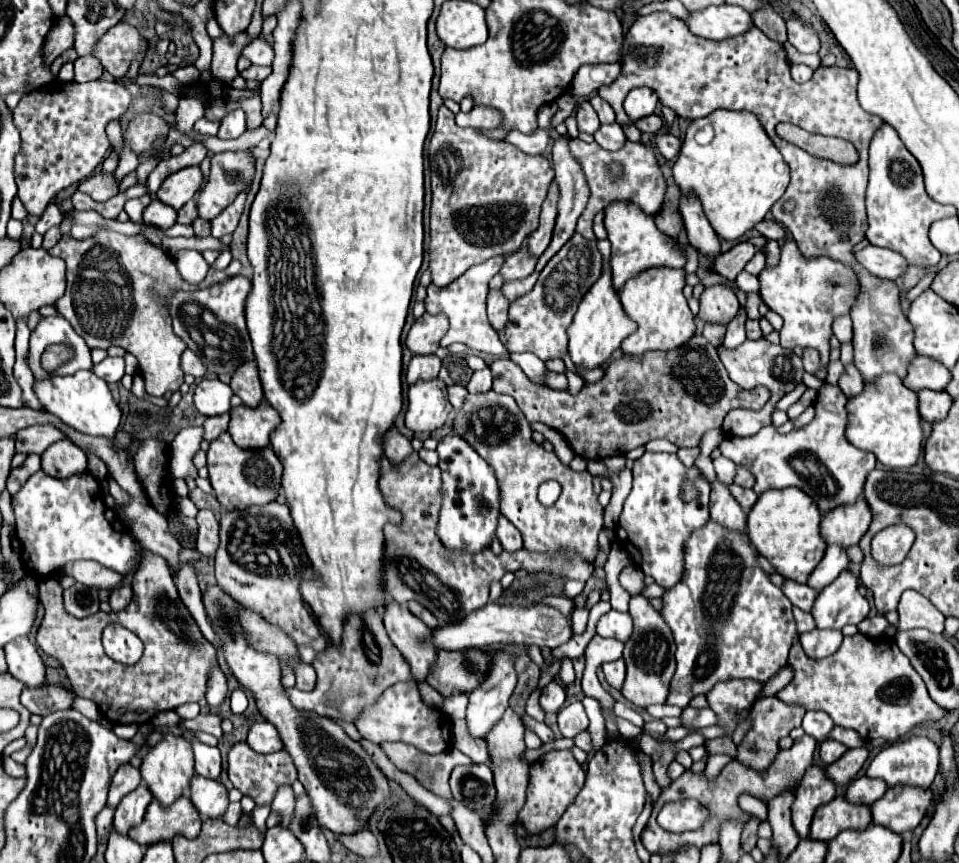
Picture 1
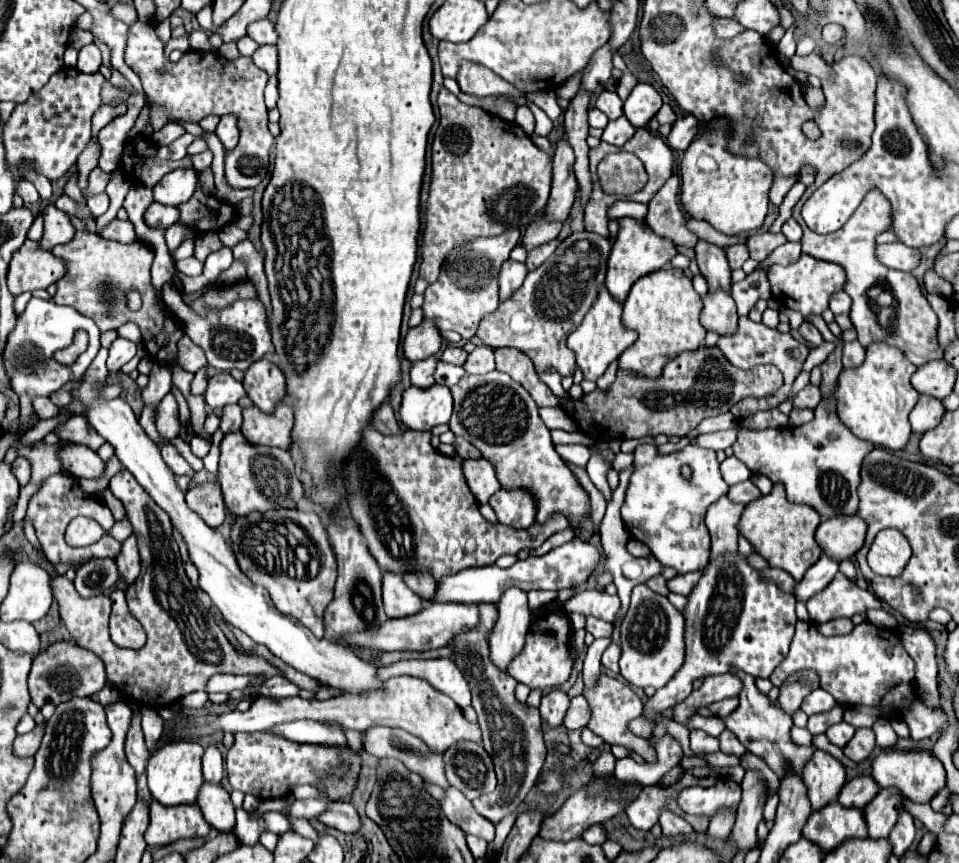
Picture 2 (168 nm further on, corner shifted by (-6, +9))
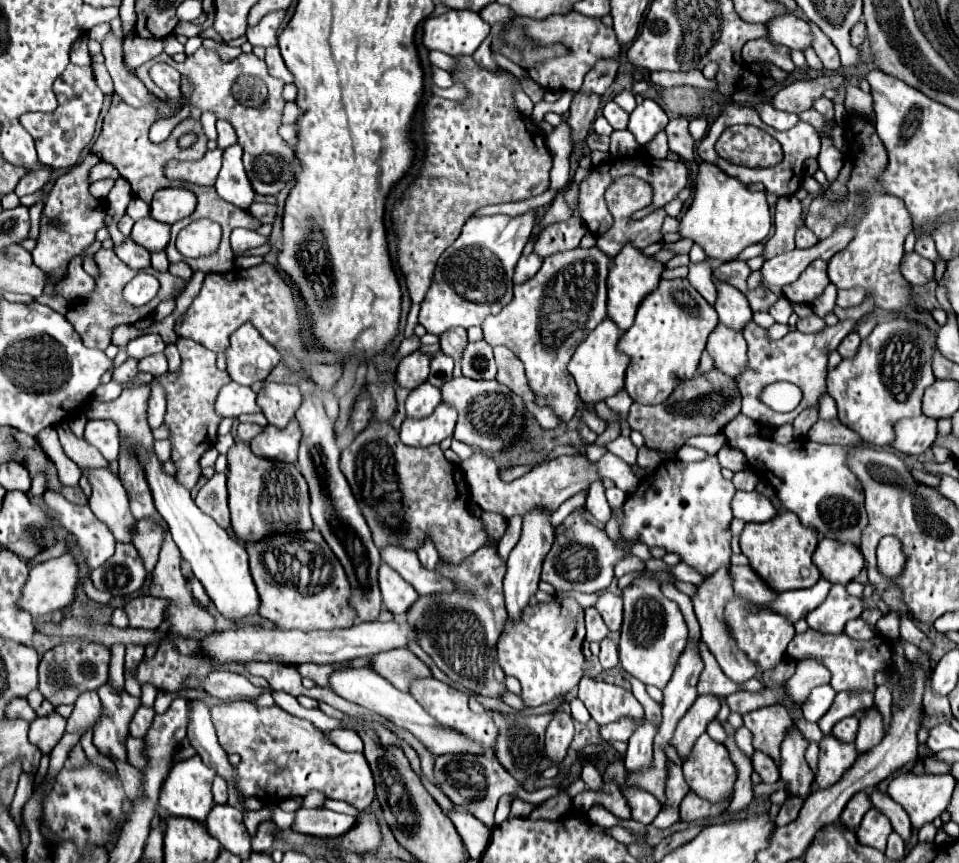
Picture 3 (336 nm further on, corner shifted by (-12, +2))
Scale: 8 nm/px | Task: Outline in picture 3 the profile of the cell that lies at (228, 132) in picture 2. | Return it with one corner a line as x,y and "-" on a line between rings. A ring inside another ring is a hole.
238,143
224,149
222,169
214,187
224,201
240,209
248,209
252,205
256,193
252,191
252,185
248,183
246,171
242,167
242,147

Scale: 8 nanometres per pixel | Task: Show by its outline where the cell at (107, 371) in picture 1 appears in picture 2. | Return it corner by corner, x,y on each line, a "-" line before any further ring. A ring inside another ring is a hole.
116,338
110,346
110,356
106,362
108,372
120,372
120,368
136,356
136,348
138,348
136,342
126,340
126,338

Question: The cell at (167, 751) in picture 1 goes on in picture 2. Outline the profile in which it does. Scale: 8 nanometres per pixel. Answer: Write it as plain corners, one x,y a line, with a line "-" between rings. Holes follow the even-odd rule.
176,740
166,744
164,748
156,750
146,766
148,774
148,788
152,798
156,798
162,806
178,806
178,804
194,804
200,792
202,780
202,752
204,748
198,742

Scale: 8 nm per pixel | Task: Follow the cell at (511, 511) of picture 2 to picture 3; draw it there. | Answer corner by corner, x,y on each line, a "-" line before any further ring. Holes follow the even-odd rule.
474,451
474,455
470,459
466,459
460,467
466,475
472,499
484,511
498,513
506,521
512,519
514,515
524,517
530,511
554,513
568,497
572,497
578,491
586,489
592,481
598,479
594,463
590,463
586,457
564,457
564,455
556,457
554,461
548,461
548,463
542,463
542,465
534,467
530,473
526,473
524,477
520,477
512,483
504,483
504,481
498,479
496,463
492,461
492,457
484,455
482,451

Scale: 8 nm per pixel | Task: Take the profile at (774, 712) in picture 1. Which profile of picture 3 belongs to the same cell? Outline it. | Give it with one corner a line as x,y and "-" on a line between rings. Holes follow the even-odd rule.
798,663
796,673
786,683
786,689
790,699
802,705
808,699
810,691
818,685
826,685
828,679
830,679
828,669
820,667
820,663

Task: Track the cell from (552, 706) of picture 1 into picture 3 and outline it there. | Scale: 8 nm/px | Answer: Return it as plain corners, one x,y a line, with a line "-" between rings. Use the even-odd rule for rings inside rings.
558,709
546,729
546,757
550,757
554,763
560,763
572,743
572,737
574,719
570,713

